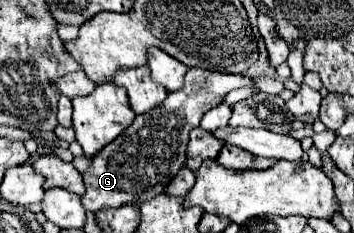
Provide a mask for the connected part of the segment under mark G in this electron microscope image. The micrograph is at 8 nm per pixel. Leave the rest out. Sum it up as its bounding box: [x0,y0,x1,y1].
[81,67,255,211]

